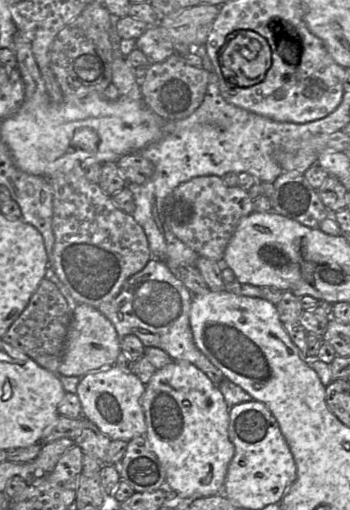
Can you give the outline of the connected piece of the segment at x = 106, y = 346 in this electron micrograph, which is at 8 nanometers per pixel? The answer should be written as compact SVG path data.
M78 303L72 312L72 320L65 341L59 374L83 377L116 364L121 351L121 338L108 318L96 308Z

